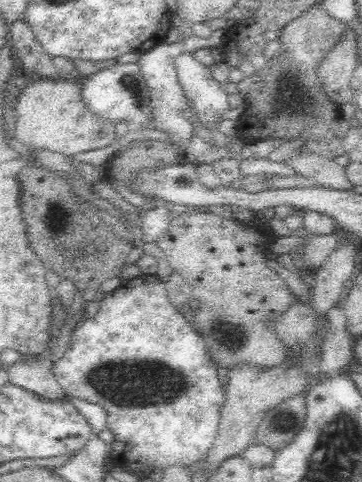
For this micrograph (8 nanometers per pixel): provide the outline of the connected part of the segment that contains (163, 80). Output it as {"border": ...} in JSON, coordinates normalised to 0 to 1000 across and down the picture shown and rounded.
{"border":[[[627,41],[630,50],[624,58],[594,62],[575,79],[530,75],[528,79],[514,79],[494,87],[475,87],[475,91],[436,91],[395,106],[376,124],[376,133],[381,135],[392,158],[406,166],[414,201],[420,201],[420,226],[425,226],[425,232],[420,232],[420,259],[425,259],[425,268],[453,272],[453,278],[472,278],[470,293],[475,293],[497,313],[503,303],[511,303],[517,297],[525,280],[536,278],[530,253],[519,249],[530,243],[539,245],[539,241],[533,241],[528,212],[522,216],[514,214],[506,187],[489,168],[483,120],[508,108],[536,108],[547,100],[602,100],[610,89],[619,89],[622,62],[652,44],[657,41]]]}

